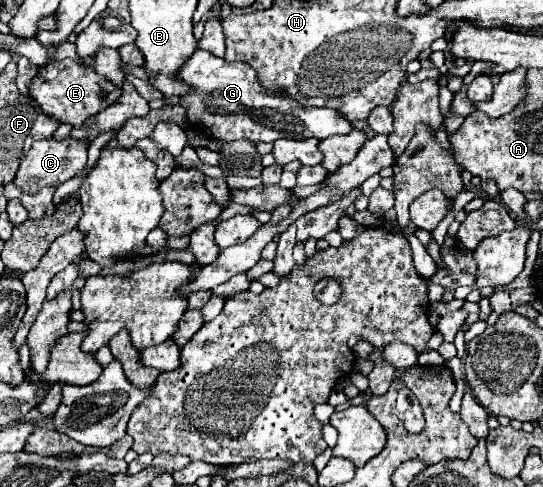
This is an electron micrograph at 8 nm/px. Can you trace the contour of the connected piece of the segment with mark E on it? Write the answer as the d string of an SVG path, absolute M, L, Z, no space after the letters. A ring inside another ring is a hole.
M71 58L57 60L57 62L51 62L49 66L45 66L45 70L39 72L29 82L29 92L41 104L43 114L57 118L61 124L71 124L73 128L83 126L83 122L89 116L99 114L99 110L105 110L107 106L115 104L117 98L121 96L121 90L113 82L109 82L107 78L97 74L93 66L81 64Z

